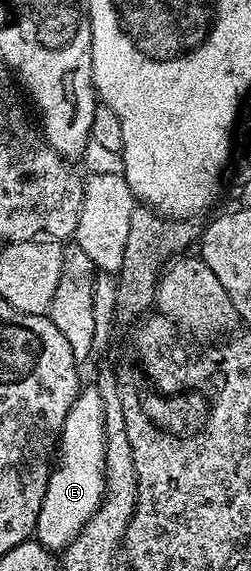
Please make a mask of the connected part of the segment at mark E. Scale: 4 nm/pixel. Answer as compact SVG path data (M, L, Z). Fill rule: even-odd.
M83 390L76 397L72 409L68 409L68 417L64 417L60 446L56 451L56 466L51 470L50 480L44 493L44 505L40 505L38 542L58 553L65 549L76 536L82 532L84 525L96 513L106 493L106 434L104 433L104 405L97 390Z

